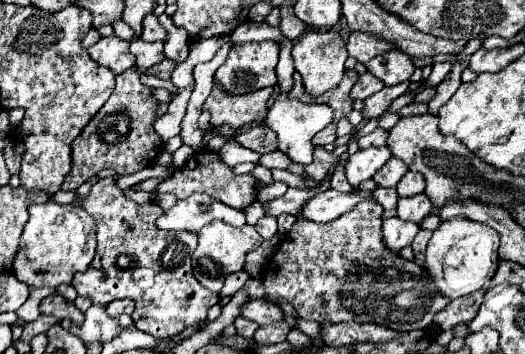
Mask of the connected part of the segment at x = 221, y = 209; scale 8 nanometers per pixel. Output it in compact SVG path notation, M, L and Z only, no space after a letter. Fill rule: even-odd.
M193 193L185 199L179 199L171 209L167 209L163 215L157 217L155 225L159 229L169 231L193 231L199 233L203 225L207 225L213 219L221 219L233 227L245 225L245 213L233 207L227 207L225 203L205 195L205 193Z

